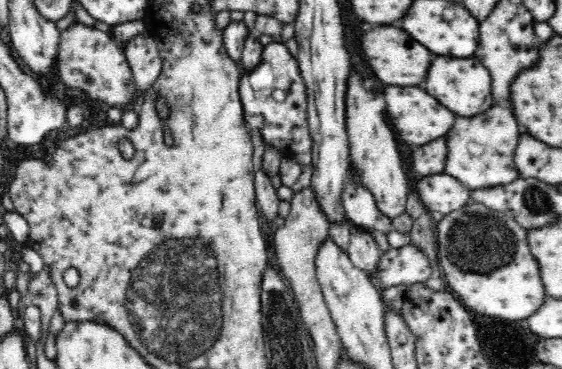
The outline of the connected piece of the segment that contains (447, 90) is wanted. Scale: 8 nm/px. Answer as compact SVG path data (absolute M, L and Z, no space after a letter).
M437 56L435 68L431 68L431 76L425 82L427 92L435 96L443 106L459 112L459 116L477 116L493 106L493 90L489 70L477 58L447 58Z

